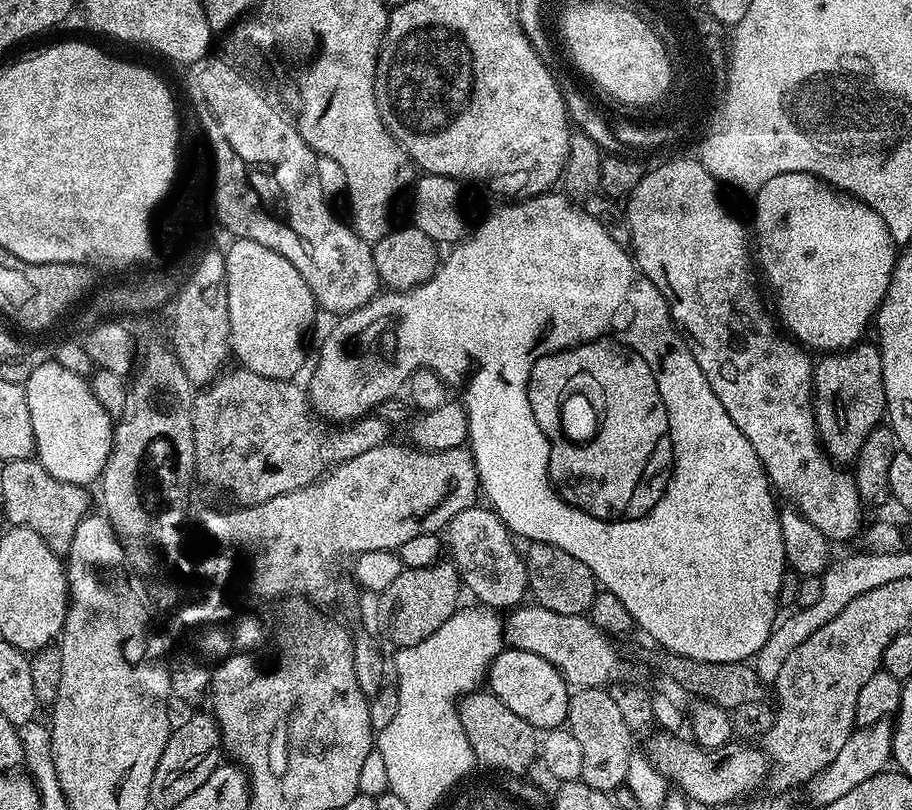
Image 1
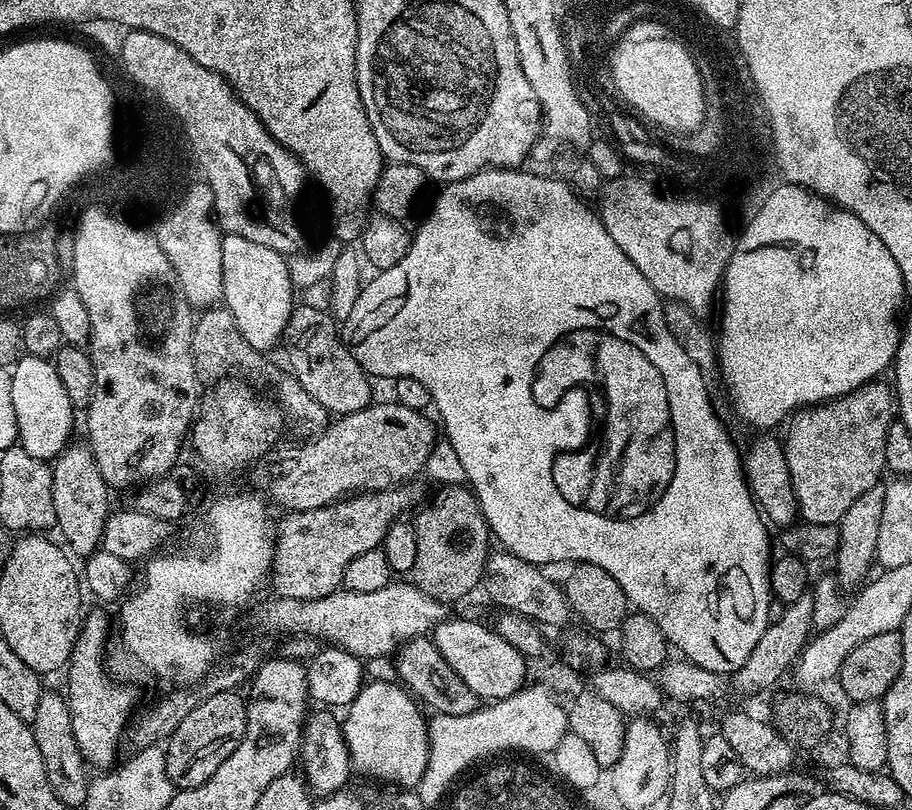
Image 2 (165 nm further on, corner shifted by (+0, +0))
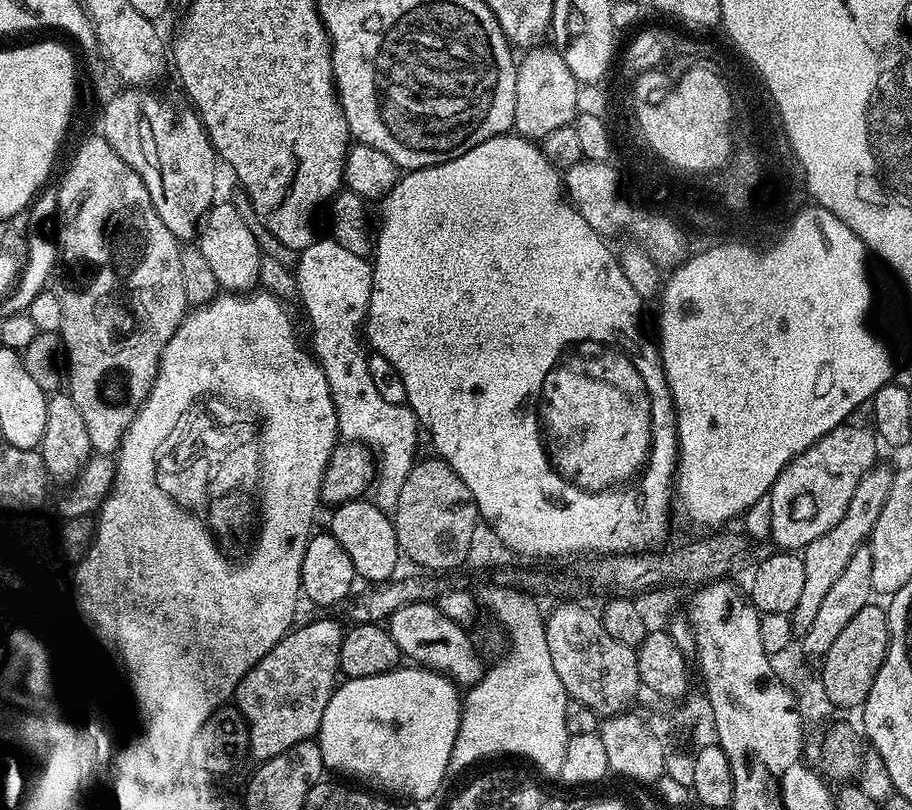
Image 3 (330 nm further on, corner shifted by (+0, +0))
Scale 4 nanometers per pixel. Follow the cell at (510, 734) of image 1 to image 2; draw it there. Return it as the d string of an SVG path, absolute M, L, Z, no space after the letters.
M419 636L401 644L395 653L395 660L396 672L400 675L398 678L403 687L417 701L425 705L428 703L433 708L431 710L433 713L442 716L461 716L475 712L481 707L480 697L474 694L474 690L470 690L470 686L466 686L466 682L462 682L462 678L458 678L454 666L450 666L450 662L442 658L442 654L428 636Z

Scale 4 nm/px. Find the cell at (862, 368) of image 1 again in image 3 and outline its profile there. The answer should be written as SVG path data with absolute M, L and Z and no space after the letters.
M845 422L830 434L818 438L814 446L802 450L778 474L772 491L766 497L768 524L772 527L771 543L780 550L802 550L814 538L838 526L838 518L846 514L854 486L858 486L868 469L877 463L878 437L871 427Z

